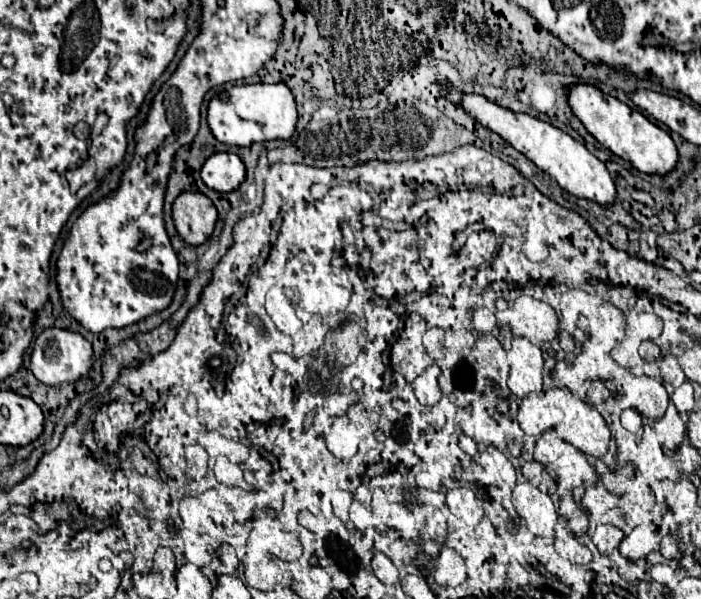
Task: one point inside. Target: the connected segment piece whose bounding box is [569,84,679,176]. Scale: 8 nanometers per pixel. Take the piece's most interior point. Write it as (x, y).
(626, 132)

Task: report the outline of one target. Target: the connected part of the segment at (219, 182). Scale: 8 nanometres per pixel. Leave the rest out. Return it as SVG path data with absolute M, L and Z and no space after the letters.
M213 154L201 168L201 180L217 192L233 192L245 182L245 164L237 154Z

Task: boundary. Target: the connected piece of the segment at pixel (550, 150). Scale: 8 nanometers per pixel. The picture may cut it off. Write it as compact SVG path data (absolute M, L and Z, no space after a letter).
M447 90L447 96L455 104L465 106L465 110L475 120L479 120L483 126L487 126L489 130L499 134L517 152L525 154L539 170L547 172L563 190L567 190L575 198L585 198L585 200L597 202L603 208L609 208L617 202L615 182L613 182L609 170L605 168L605 164L601 160L597 160L583 144L573 140L569 134L565 134L559 128L555 128L547 122L541 122L529 114L515 114L507 108L501 108L495 102L489 102L487 98L477 96L477 94L459 94L457 90Z

